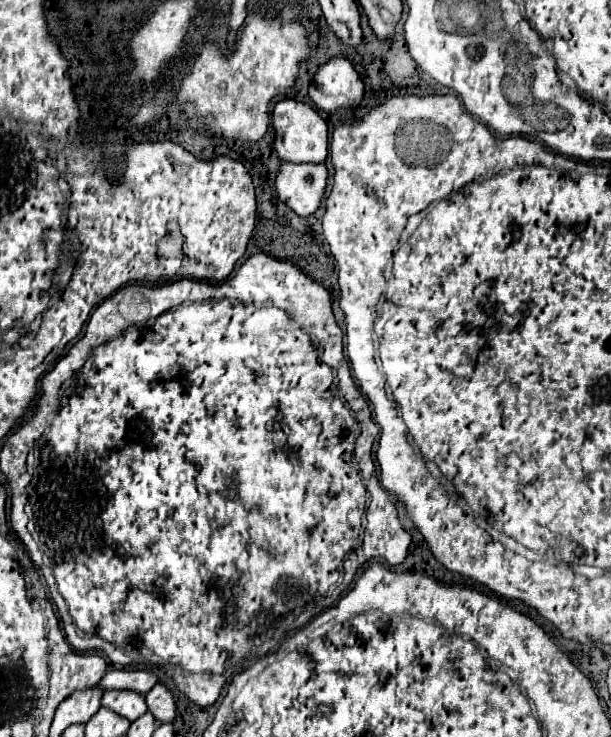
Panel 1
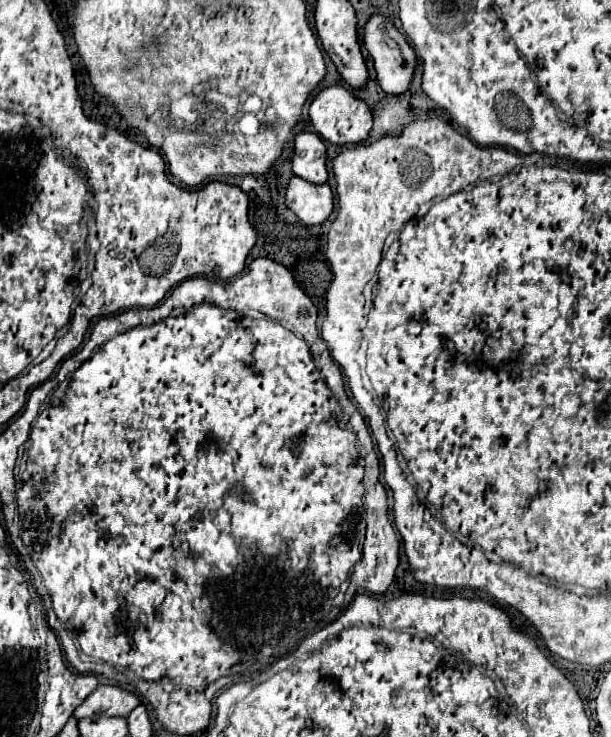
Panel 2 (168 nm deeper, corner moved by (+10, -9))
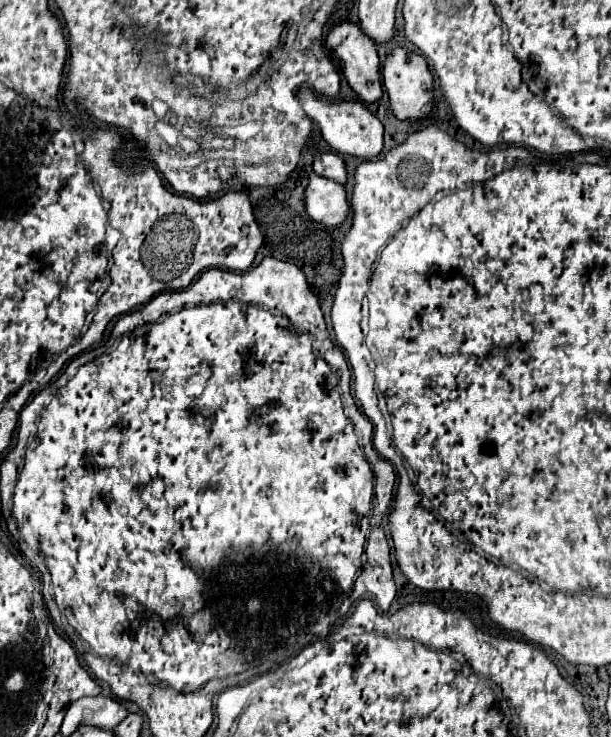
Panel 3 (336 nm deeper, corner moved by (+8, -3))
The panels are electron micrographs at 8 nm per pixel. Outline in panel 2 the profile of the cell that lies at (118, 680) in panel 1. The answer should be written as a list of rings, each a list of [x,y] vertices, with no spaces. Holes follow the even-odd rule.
[[[100,685],[86,701],[76,707],[74,717],[84,719],[84,717],[128,717],[132,709],[140,705],[140,699],[116,685]]]

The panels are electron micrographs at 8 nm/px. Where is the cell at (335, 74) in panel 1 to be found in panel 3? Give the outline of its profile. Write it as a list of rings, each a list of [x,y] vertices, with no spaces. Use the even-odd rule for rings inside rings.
[[[302,87],[298,93],[302,107],[310,119],[320,125],[322,137],[336,153],[356,155],[356,157],[376,157],[384,145],[384,127],[380,119],[362,101],[342,101],[342,99],[322,99],[309,88]]]

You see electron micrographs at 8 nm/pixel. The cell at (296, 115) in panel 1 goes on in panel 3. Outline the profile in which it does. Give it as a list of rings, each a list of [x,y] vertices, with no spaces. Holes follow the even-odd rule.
[[[334,151],[330,153],[316,153],[314,163],[312,163],[312,171],[320,177],[332,179],[336,183],[346,183],[346,167],[340,155],[336,155]]]

